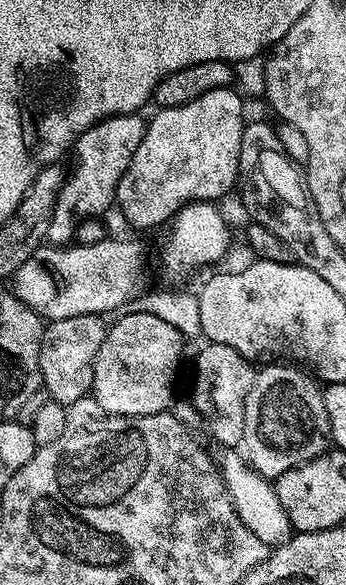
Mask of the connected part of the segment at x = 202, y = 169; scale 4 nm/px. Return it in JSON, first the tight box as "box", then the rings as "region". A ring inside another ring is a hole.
{"box":[116,87,244,228],"region":[[[233,87],[212,90],[184,106],[175,108],[158,108],[154,117],[149,117],[144,138],[140,138],[140,146],[136,146],[136,154],[132,154],[132,162],[128,162],[128,170],[124,170],[124,178],[120,178],[120,186],[116,197],[117,211],[122,211],[122,216],[134,228],[154,228],[157,224],[165,225],[167,221],[174,217],[180,209],[186,207],[191,202],[218,202],[221,196],[231,187],[238,183],[238,163],[240,162],[240,138],[244,127],[242,120],[242,100],[234,93]]]}

